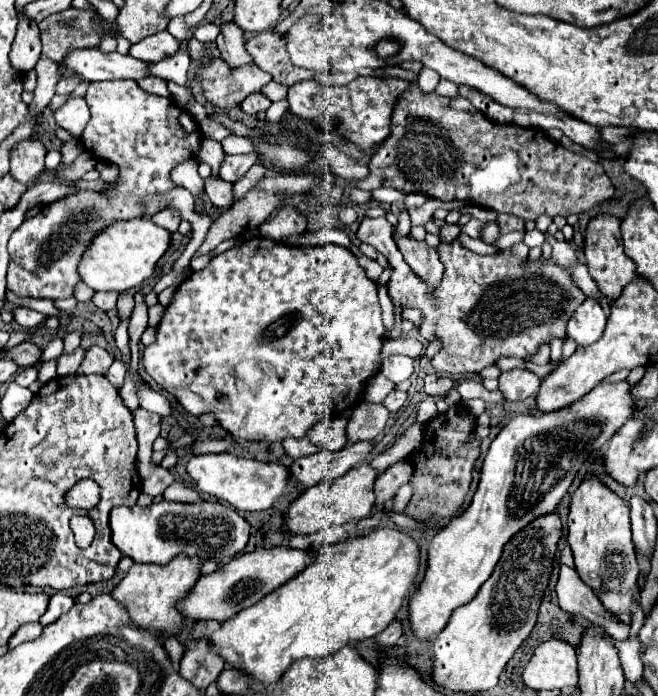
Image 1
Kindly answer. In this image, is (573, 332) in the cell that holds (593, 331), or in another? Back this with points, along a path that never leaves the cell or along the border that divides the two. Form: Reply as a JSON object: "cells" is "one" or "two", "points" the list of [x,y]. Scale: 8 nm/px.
{"cells":"one","points":[[583,332]]}

